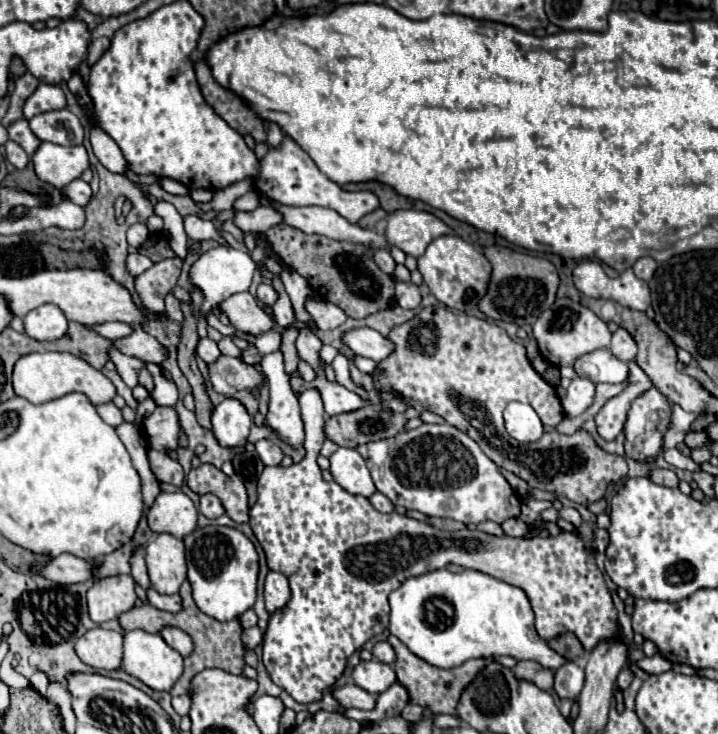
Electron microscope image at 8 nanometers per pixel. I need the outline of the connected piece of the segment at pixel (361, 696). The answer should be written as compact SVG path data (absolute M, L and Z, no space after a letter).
M349 683L341 689L333 689L335 699L343 705L343 707L357 707L357 709L373 709L377 705L377 699L367 693L365 689Z

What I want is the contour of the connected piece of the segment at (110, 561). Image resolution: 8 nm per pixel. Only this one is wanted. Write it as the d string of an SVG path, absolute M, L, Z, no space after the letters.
M131 543L119 547L117 551L113 551L111 555L103 557L103 567L97 571L99 577L107 577L107 575L121 575L121 573L131 573Z

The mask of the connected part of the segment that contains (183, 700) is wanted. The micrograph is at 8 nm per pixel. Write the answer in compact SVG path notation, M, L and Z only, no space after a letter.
M181 695L181 697L173 697L173 709L179 715L187 715L191 709L191 695Z

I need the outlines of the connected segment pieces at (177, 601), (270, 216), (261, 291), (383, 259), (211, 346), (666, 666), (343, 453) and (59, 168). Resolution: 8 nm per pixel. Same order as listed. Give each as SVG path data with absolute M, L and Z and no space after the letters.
M149 589L147 591L147 599L153 607L161 609L161 611L169 611L169 613L179 613L181 611L181 597L175 593L175 595L161 595L157 593L155 589Z
M257 207L255 211L237 211L233 209L233 221L241 231L267 231L269 227L281 223L279 213L271 211L271 207Z
M261 283L257 289L257 299L264 305L273 306L277 299L277 293L269 283Z
M377 249L377 253L375 253L375 263L381 267L381 271L385 271L385 273L389 273L389 275L393 275L393 271L395 271L395 259L391 257L391 253L389 253L389 249Z
M205 337L205 339L201 339L201 341L197 343L197 355L199 355L205 363L215 363L215 361L221 357L221 351L219 351L219 347L217 347L215 341L211 341L209 337Z
M639 649L639 651L629 651L629 659L631 661L637 661L639 663L639 667L643 669L643 671L647 671L647 673L665 673L665 671L671 671L673 669L673 665L671 665L671 661L667 661L665 657L661 657L659 653L655 655L655 657L645 657L643 655L643 651Z
M339 447L331 457L331 475L347 491L363 497L371 497L377 489L371 479L371 473L365 465L365 459L355 449Z
M41 143L31 159L37 177L51 183L55 189L67 187L71 181L81 177L85 169L89 169L89 157L83 145L59 147L55 143Z

